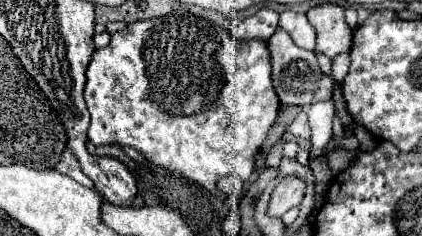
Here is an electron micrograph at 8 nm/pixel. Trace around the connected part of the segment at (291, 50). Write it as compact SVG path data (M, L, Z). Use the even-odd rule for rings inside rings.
M278 29L270 37L268 49L270 49L270 57L272 57L272 83L278 93L278 99L284 105L302 105L302 107L310 105L314 101L314 93L318 91L318 81L322 77L316 55L312 51L298 47L290 39L290 35L286 35L286 31L282 31L282 29Z

